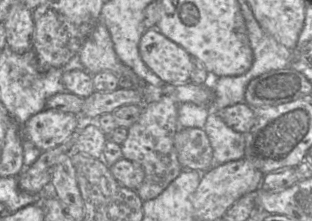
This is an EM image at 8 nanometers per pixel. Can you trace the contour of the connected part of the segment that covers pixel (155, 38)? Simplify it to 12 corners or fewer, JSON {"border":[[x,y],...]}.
{"border":[[158,29],[139,52],[164,83],[191,82],[193,57]]}

